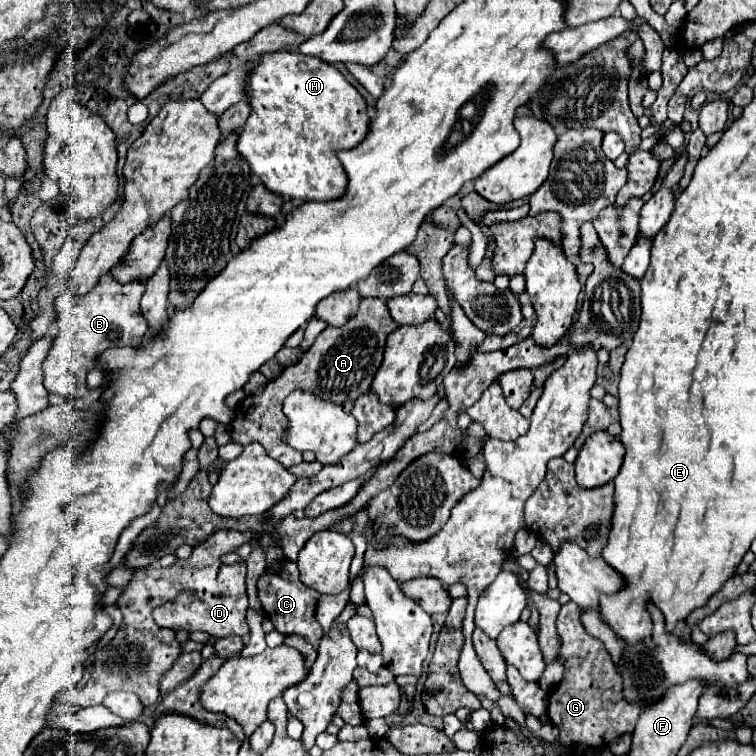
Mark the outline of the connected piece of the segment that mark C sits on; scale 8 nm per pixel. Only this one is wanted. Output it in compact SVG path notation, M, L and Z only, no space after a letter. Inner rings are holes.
M286 562L286 568L280 574L266 572L258 582L258 594L260 594L260 602L262 602L266 616L272 620L272 624L278 632L300 634L308 642L314 644L316 649L318 648L323 632L320 624L314 618L314 610L316 610L316 602L318 602L320 594L316 590L302 586L296 562ZM310 630L314 630L314 632L310 632Z

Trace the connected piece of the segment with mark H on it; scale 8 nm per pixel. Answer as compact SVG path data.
M270 52L270 54L264 54L258 62L258 66L252 70L250 78L248 78L248 102L250 102L250 116L246 120L246 124L242 126L240 130L240 138L238 138L238 152L248 160L252 172L256 176L260 176L262 184L272 190L274 194L280 194L284 198L300 198L304 202L310 202L310 200L316 200L316 202L330 202L330 200L336 200L336 198L342 198L346 194L346 172L336 156L336 152L340 150L352 150L356 148L370 132L370 116L368 116L368 106L366 106L366 100L360 96L360 92L342 76L342 72L338 72L336 68L332 68L330 64L326 64L324 60L318 60L318 58L310 58L310 56L302 56L298 52Z

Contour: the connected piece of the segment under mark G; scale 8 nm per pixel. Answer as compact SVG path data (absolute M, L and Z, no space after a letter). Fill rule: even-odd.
M566 602L558 614L556 626L562 638L560 660L566 664L564 682L560 682L548 698L548 718L560 728L556 742L568 752L574 752L576 748L572 744L590 744L600 748L624 732L634 732L640 706L626 704L622 698L622 678L618 678L604 644L584 630L580 622L580 608L574 606L574 602Z

